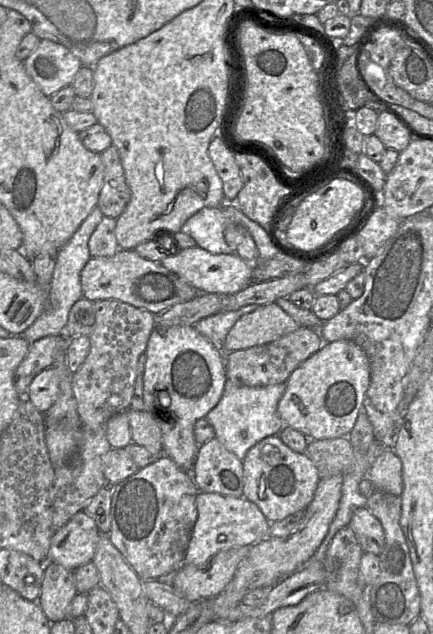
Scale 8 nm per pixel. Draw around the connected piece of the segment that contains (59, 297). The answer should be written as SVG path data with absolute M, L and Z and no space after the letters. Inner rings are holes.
M96 205L81 223L70 240L59 249L53 277L48 288L46 308L36 321L29 328L27 328L22 335L20 335L30 344L46 336L65 333L70 309L79 299L83 297L80 274L86 263L91 258L88 242L103 217L104 214L98 205Z

